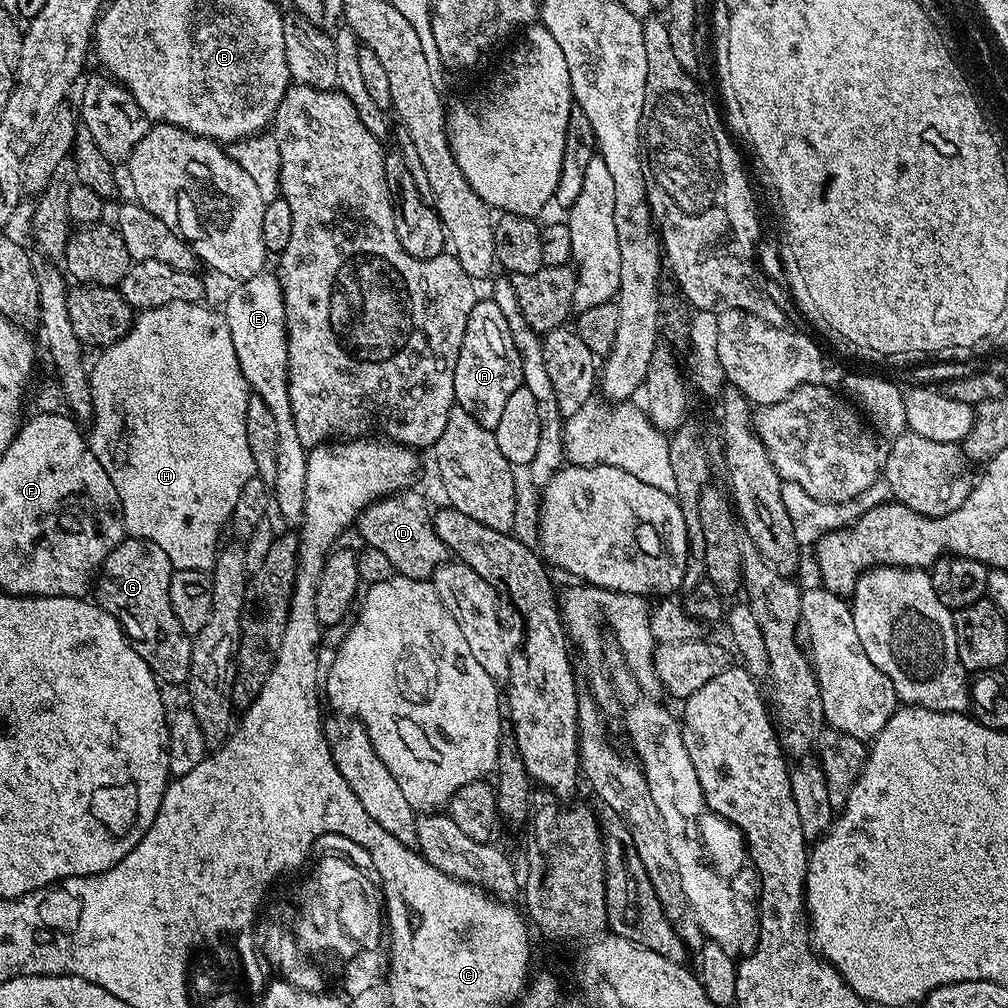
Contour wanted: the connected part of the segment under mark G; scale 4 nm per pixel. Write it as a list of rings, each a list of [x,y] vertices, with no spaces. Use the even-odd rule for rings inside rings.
[[[125,539],[120,543],[124,548],[120,545],[114,546],[114,550],[110,550],[95,577],[95,603],[105,608],[123,626],[125,634],[144,653],[144,659],[157,677],[168,682],[187,681],[192,657],[192,640],[187,635],[180,640],[172,640],[172,636],[168,636],[168,648],[172,648],[176,656],[164,656],[164,652],[160,652],[160,640],[164,640],[164,636],[152,636],[152,628],[172,628],[172,632],[184,632],[174,614],[168,593],[174,571],[170,558],[166,558],[166,550],[162,550],[149,540],[132,544],[132,548],[128,548]],[[172,668],[176,668],[176,672],[172,672]]]

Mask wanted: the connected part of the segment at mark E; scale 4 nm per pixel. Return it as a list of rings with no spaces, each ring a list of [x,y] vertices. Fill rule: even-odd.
[[[269,274],[251,276],[237,283],[228,296],[228,305],[222,315],[230,326],[230,338],[234,338],[234,354],[238,354],[244,380],[253,393],[261,396],[274,414],[278,426],[279,447],[296,450],[301,447],[298,430],[290,410],[288,393],[288,340],[284,330],[284,298],[281,285]]]

